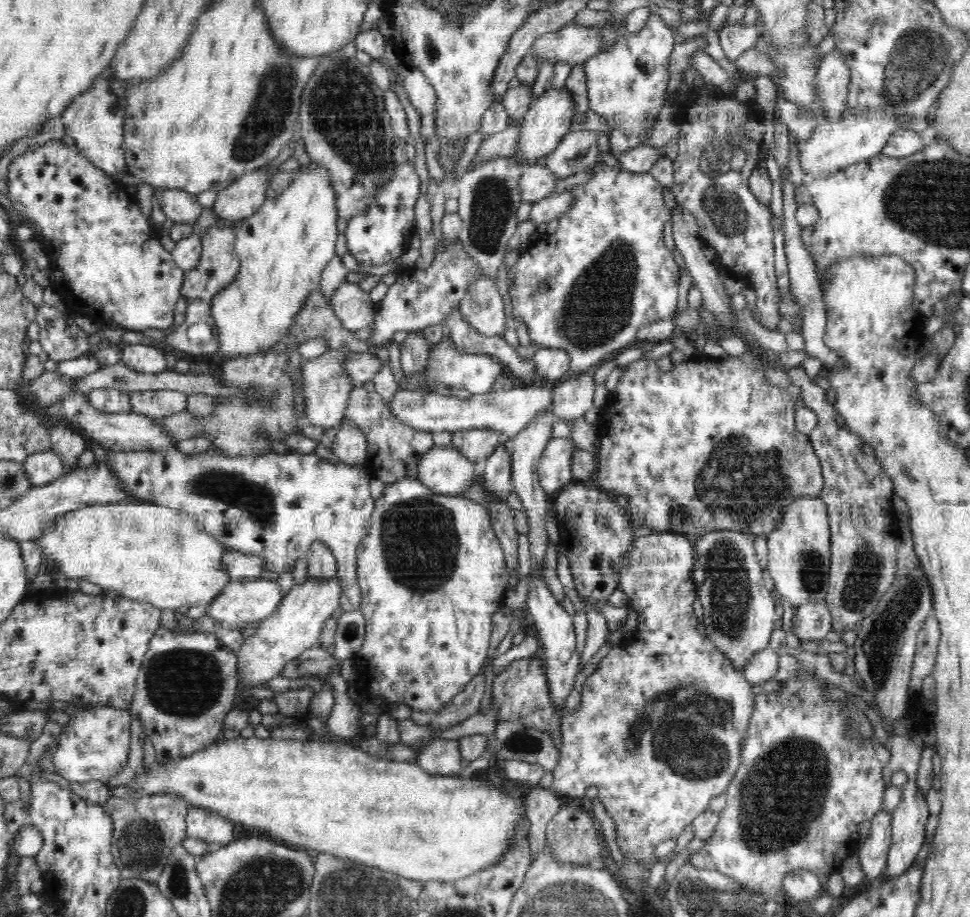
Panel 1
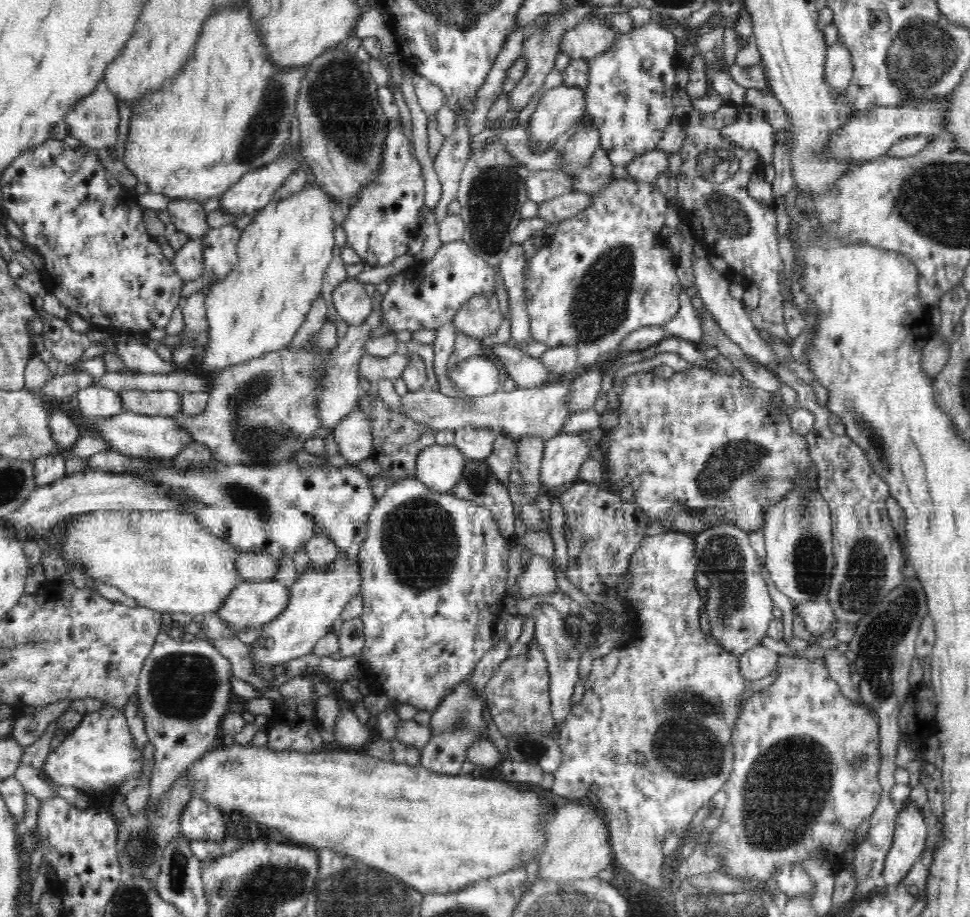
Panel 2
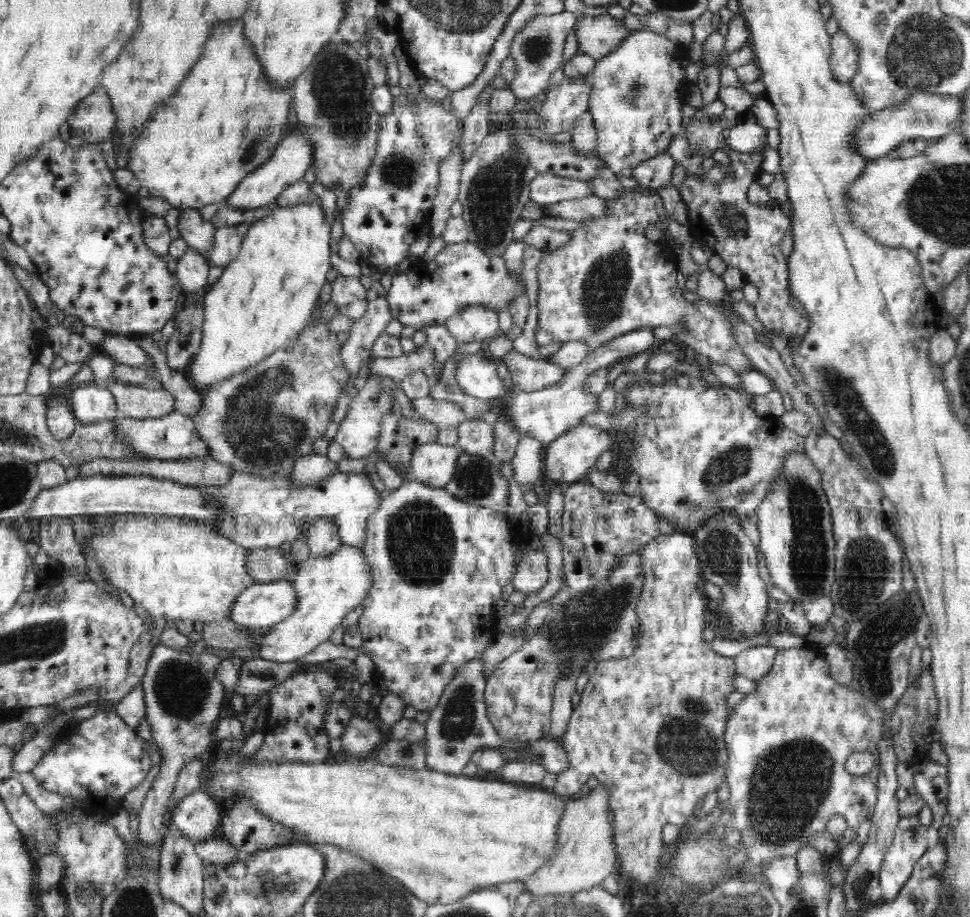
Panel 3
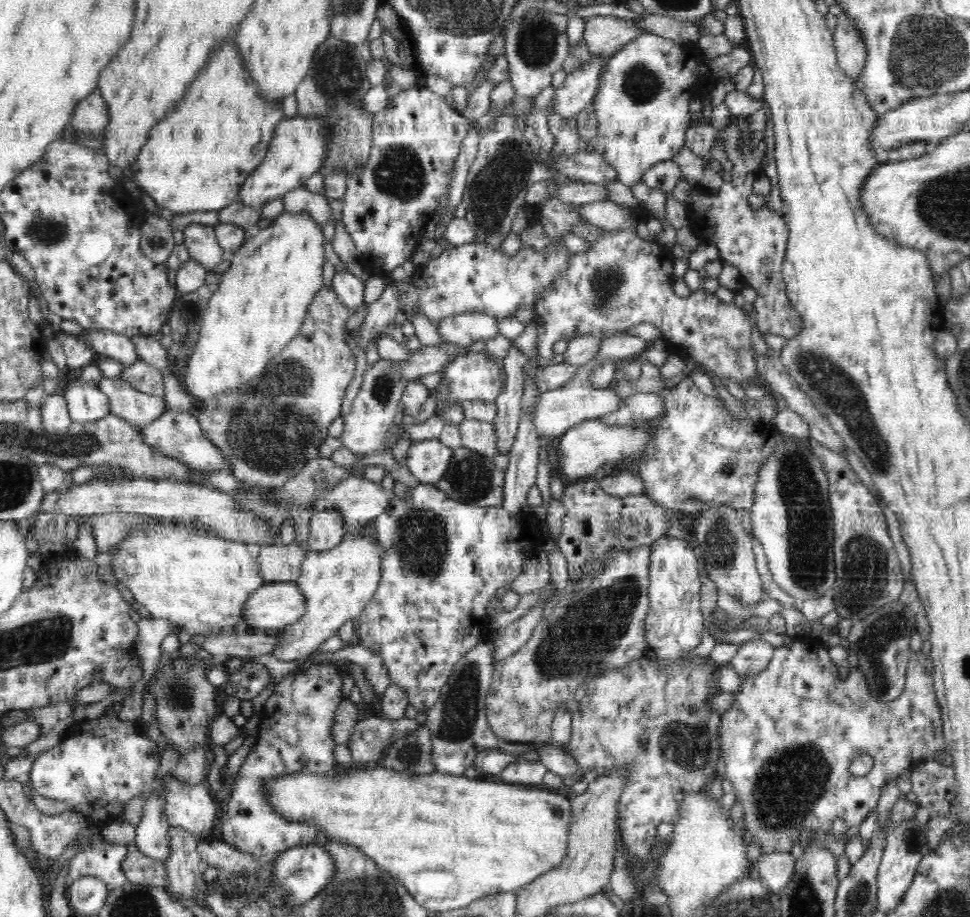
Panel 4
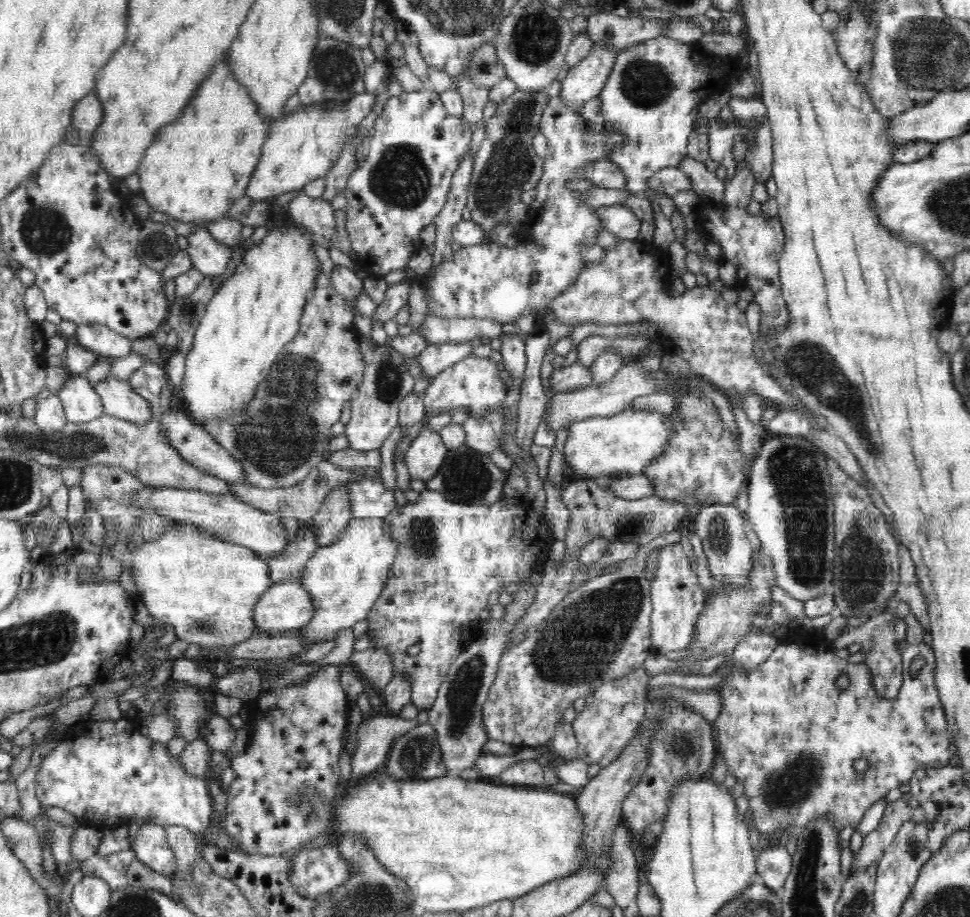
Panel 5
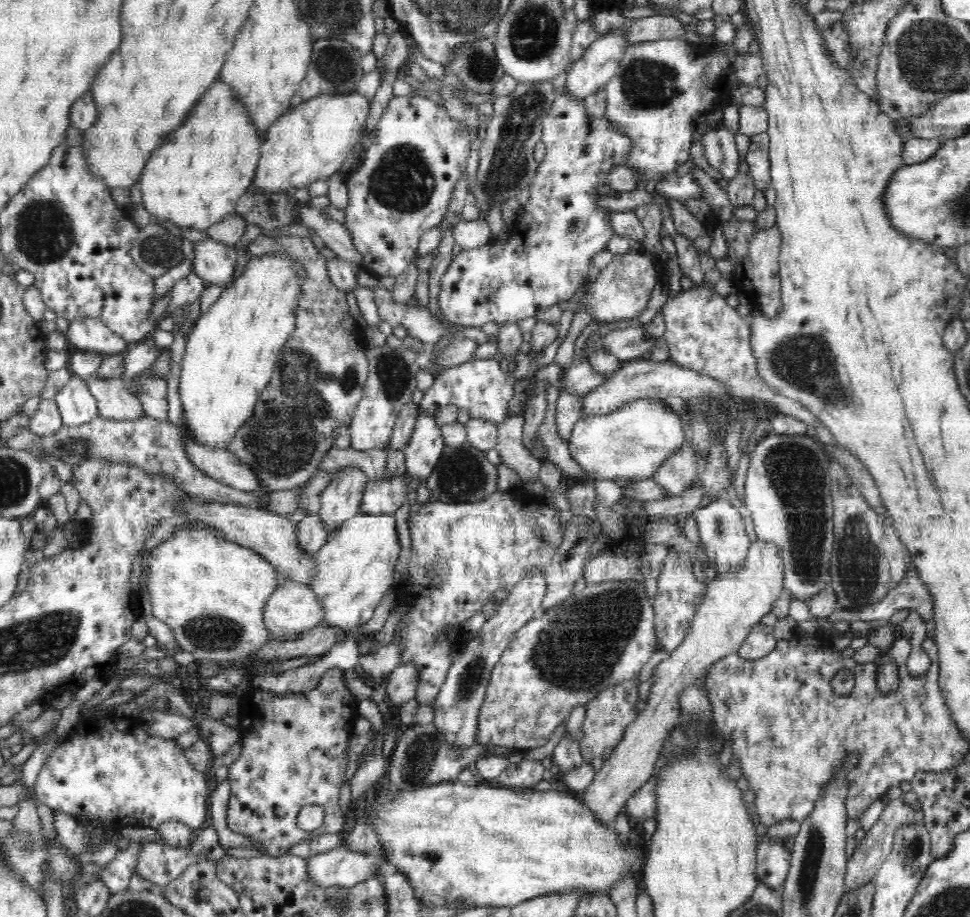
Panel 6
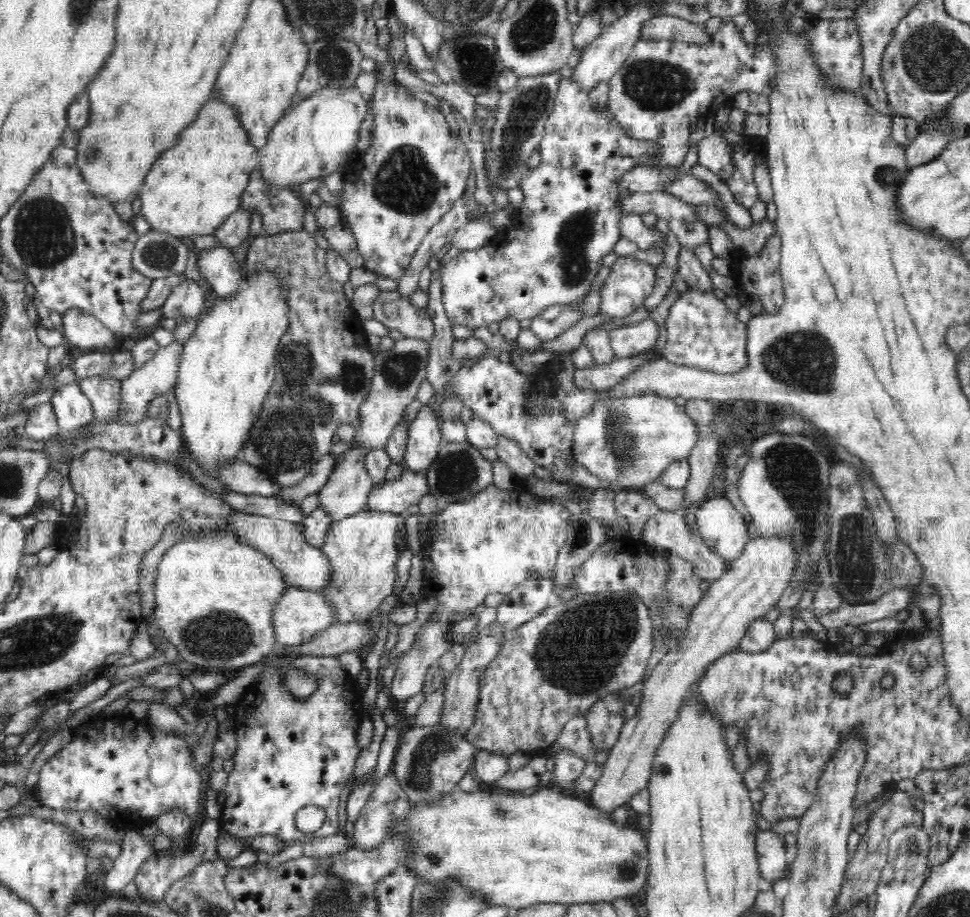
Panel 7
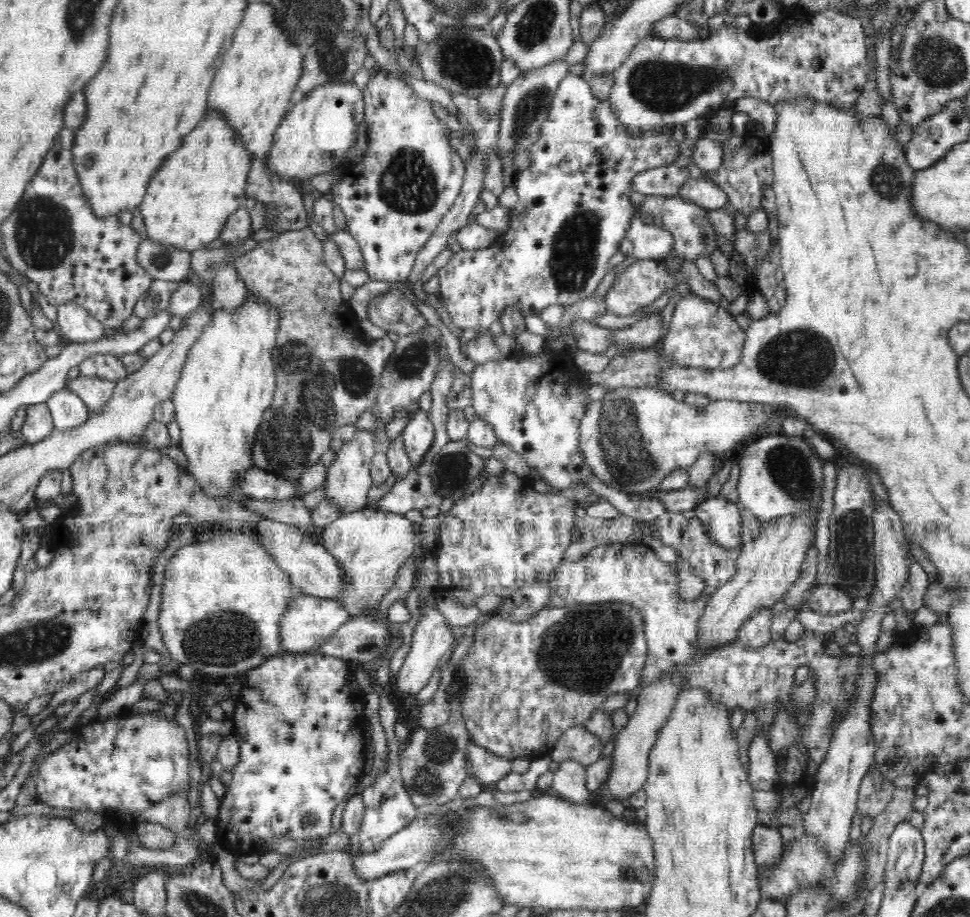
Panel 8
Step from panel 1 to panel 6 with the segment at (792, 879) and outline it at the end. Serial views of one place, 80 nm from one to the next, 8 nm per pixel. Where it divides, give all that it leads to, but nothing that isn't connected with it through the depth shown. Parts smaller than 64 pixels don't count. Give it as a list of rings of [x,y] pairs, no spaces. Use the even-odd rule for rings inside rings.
[[[764,835],[757,843],[757,873],[765,885],[782,888],[789,873],[791,852],[780,839]]]

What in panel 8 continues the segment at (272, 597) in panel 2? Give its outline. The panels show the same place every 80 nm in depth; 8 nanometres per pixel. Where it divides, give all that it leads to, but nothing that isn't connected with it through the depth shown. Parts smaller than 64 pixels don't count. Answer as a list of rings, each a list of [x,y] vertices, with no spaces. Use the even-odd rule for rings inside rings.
[[[298,593],[280,620],[280,642],[285,653],[314,652],[330,636],[338,632],[342,624],[350,620],[348,610],[336,599],[319,598]]]

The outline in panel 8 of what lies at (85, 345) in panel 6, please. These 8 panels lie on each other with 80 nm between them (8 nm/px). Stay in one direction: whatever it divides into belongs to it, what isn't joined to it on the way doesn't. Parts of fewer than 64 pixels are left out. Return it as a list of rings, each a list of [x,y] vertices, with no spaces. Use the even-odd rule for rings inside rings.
[[[71,302],[57,306],[55,327],[62,335],[63,341],[82,344],[102,340],[110,333],[86,309]]]

